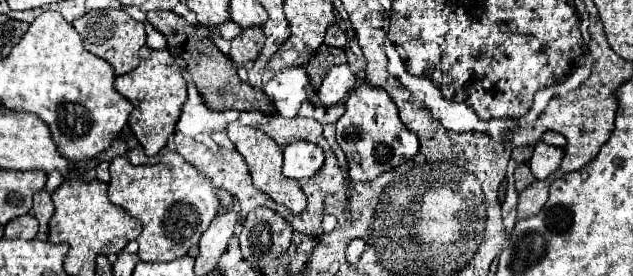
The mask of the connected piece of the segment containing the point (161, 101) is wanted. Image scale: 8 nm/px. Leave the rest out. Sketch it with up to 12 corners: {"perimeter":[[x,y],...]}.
{"perimeter":[[167,48],[139,50],[115,90],[145,154],[165,148],[187,100]]}

